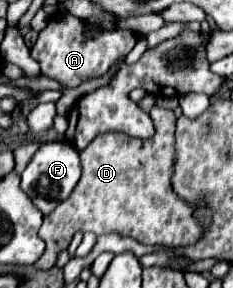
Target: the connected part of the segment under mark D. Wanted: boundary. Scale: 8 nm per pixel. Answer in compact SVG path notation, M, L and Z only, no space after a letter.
M154 107L150 111L150 117L154 121L156 133L150 139L136 139L128 137L124 133L108 133L96 137L92 143L88 143L86 149L78 151L80 153L80 165L82 165L82 177L72 191L72 195L52 211L52 215L44 217L44 223L40 227L40 237L46 243L44 255L34 263L36 269L48 271L56 265L58 253L68 249L72 237L76 231L94 231L96 235L108 235L108 233L118 233L122 237L132 237L144 245L172 245L172 247L184 247L184 245L194 245L198 243L206 229L200 225L196 219L196 207L186 203L182 197L176 195L172 189L172 169L176 163L176 139L174 139L174 129L176 129L176 117L174 111L170 109L160 109Z

